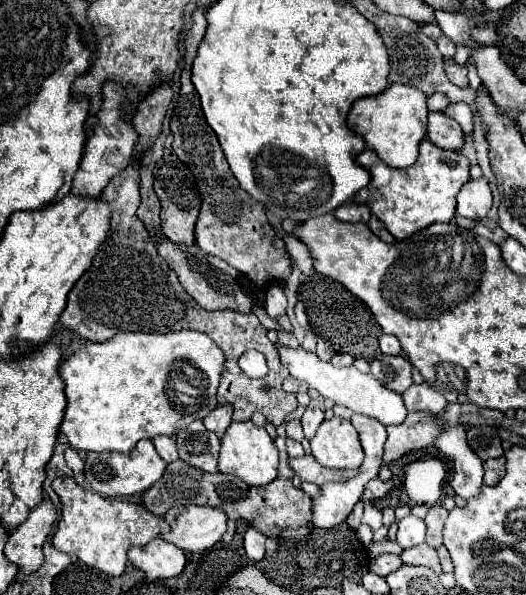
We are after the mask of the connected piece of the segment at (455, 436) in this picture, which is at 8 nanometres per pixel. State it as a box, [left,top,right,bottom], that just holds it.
[436,425,482,499]

